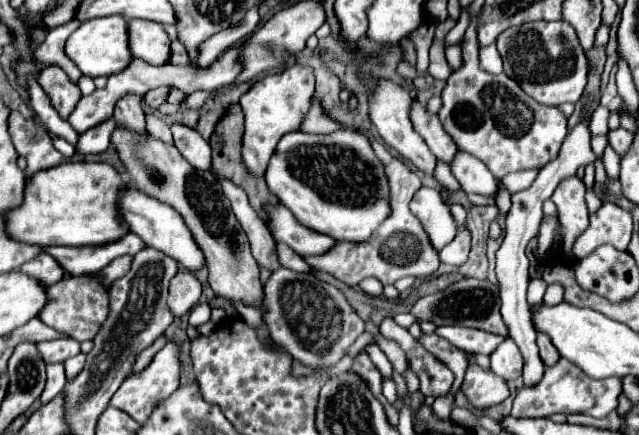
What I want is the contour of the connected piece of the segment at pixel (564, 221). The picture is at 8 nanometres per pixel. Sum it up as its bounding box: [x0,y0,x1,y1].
[552,177,588,255]

